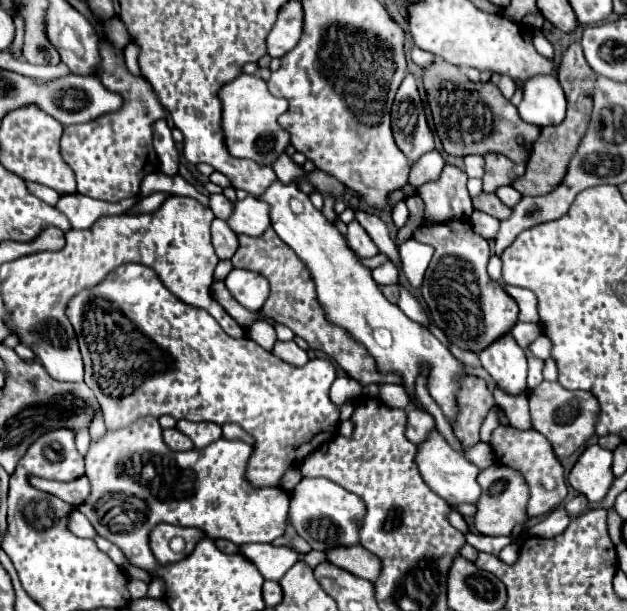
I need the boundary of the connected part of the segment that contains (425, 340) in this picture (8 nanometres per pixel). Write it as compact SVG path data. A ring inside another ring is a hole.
M276 181L272 183L272 187L268 187L268 191L260 199L270 205L270 219L278 237L286 245L290 245L294 253L302 259L302 263L308 267L316 283L318 301L326 313L326 319L332 325L344 329L354 341L362 343L368 349L368 353L376 361L378 373L394 373L402 377L402 387L408 393L410 403L418 409L422 407L416 403L414 389L416 389L416 379L422 373L422 367L426 367L428 393L440 405L446 419L454 423L458 415L456 395L462 383L460 377L466 375L464 365L426 327L408 319L398 305L390 303L382 295L380 287L372 277L372 271L360 263L358 255L348 247L338 227L330 223L324 217L324 213L312 205L310 197L304 195L296 183L284 185L282 181ZM292 209L304 209L304 211L296 215L292 213Z

